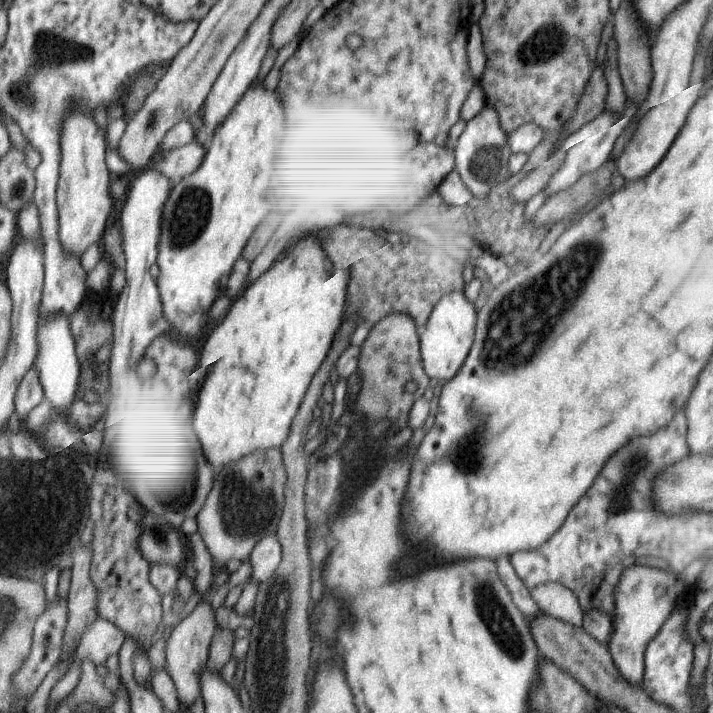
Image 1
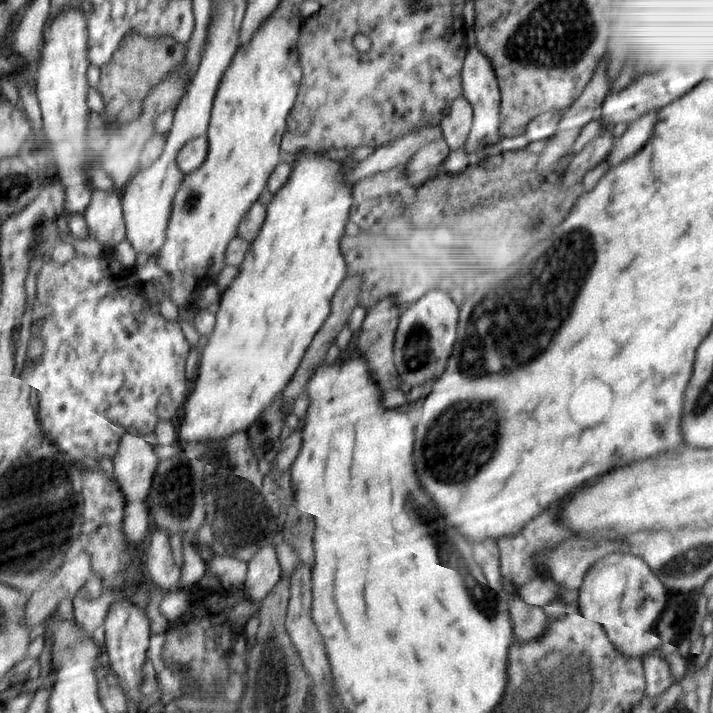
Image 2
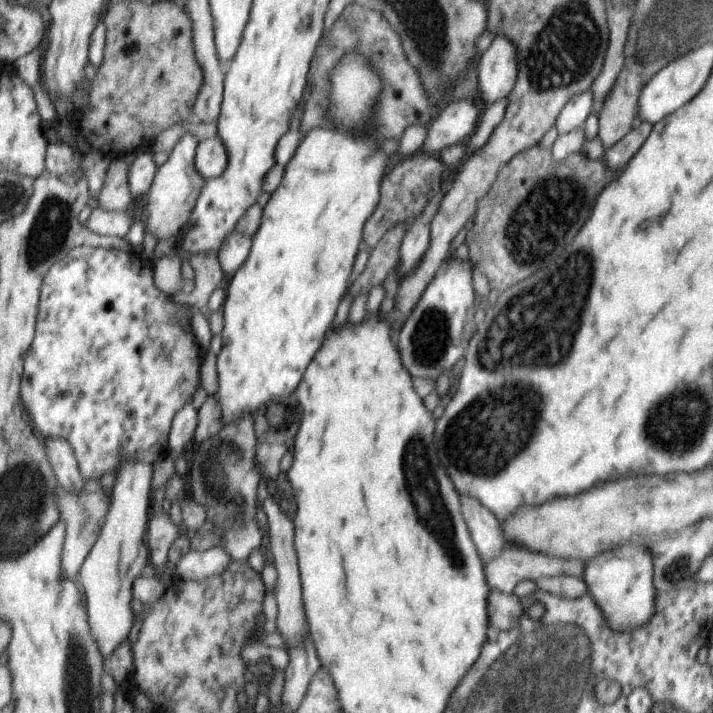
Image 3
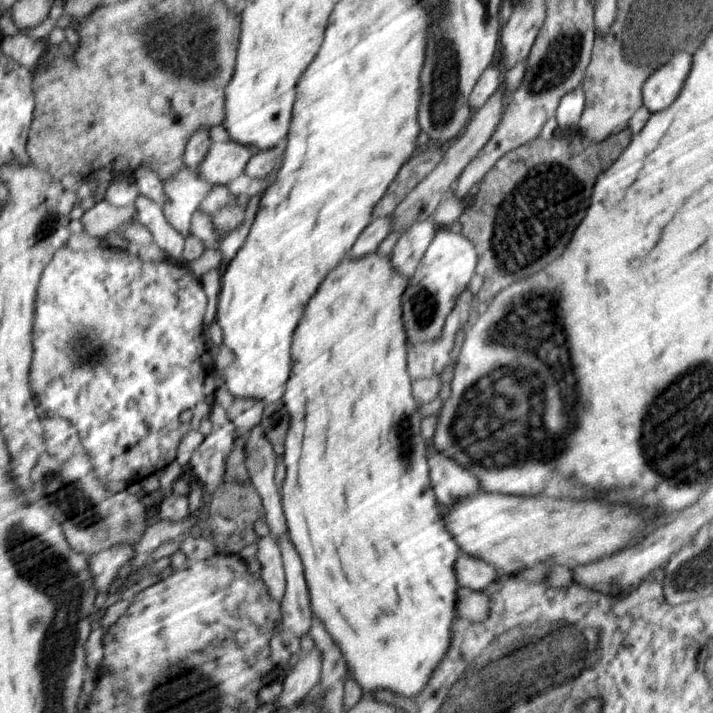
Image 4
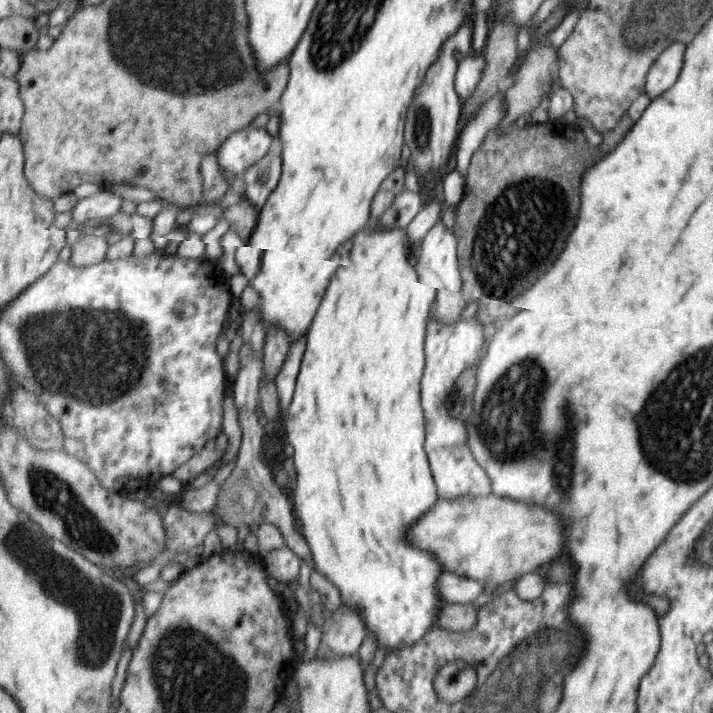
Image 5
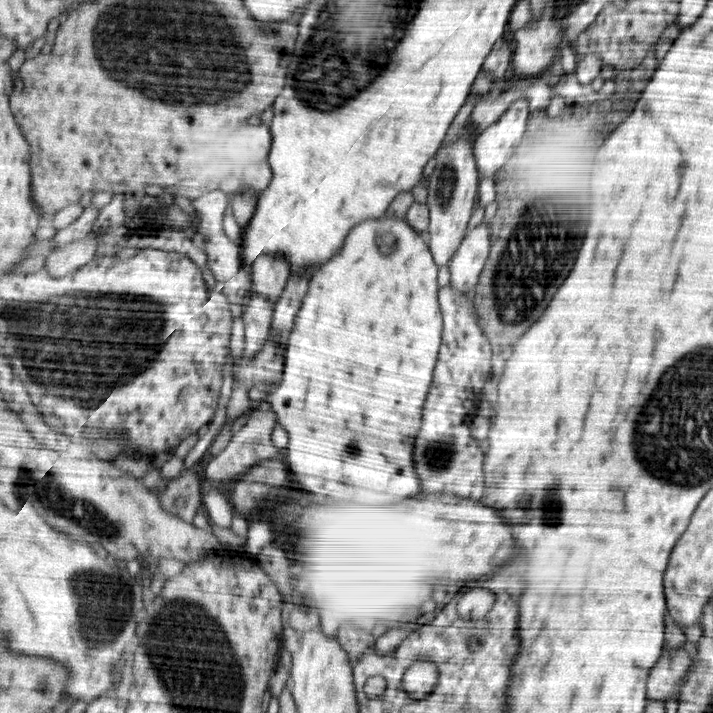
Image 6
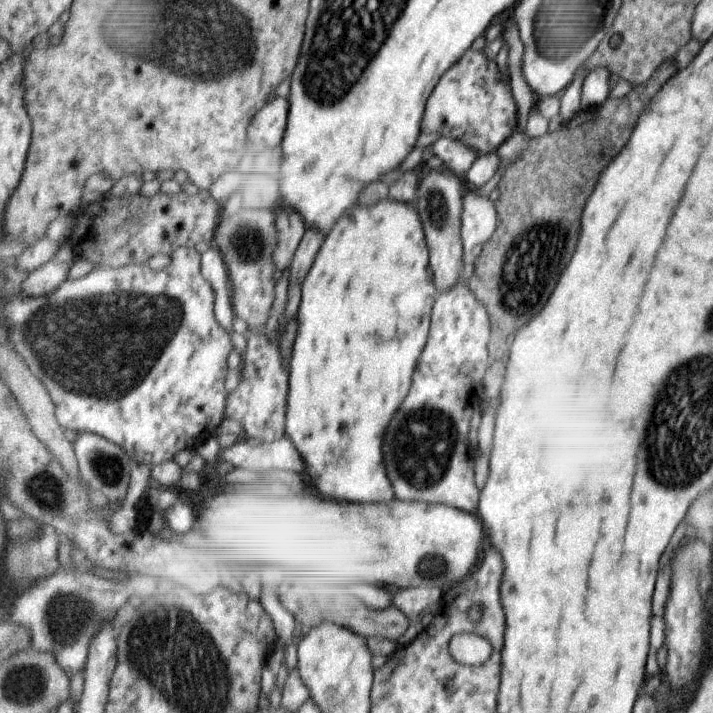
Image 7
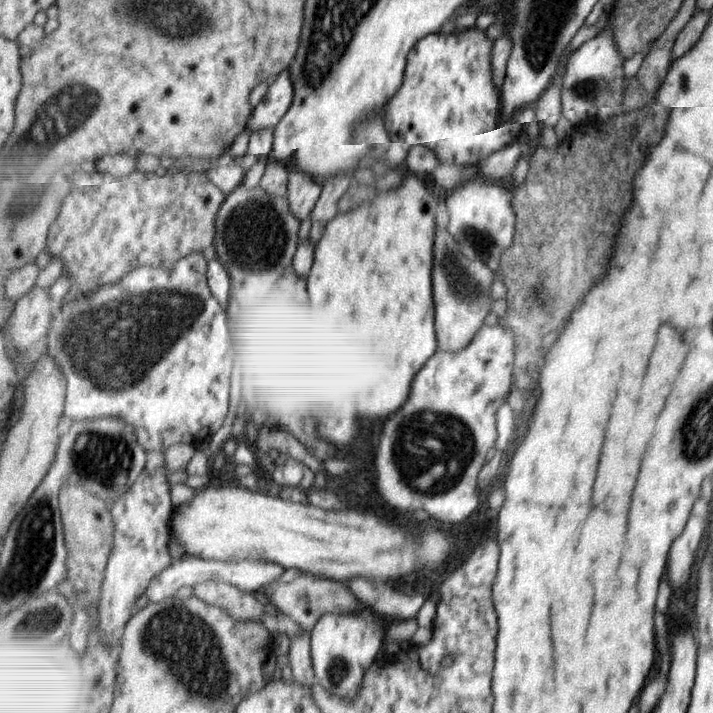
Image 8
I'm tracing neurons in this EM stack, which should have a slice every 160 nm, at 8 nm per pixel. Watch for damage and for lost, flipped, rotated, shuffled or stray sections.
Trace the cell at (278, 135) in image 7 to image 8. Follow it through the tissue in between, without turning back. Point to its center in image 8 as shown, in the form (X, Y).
(281, 95)

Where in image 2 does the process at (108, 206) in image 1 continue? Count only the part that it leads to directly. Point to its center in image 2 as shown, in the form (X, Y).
(62, 84)

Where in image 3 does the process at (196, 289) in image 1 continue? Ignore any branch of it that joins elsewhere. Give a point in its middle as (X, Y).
(266, 82)

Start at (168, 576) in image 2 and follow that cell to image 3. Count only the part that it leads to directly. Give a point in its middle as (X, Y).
(162, 532)

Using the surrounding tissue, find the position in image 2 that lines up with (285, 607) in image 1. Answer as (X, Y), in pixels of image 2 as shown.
(286, 616)

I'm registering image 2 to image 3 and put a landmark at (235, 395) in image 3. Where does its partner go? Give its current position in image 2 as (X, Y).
(225, 391)

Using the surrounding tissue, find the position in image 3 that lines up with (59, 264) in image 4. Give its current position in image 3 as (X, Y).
(61, 262)

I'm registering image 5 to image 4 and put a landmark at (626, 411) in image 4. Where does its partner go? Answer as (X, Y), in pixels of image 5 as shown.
(630, 402)

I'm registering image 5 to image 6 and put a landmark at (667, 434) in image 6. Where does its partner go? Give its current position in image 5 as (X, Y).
(677, 429)

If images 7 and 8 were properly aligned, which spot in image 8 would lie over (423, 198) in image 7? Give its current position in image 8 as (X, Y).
(426, 208)

